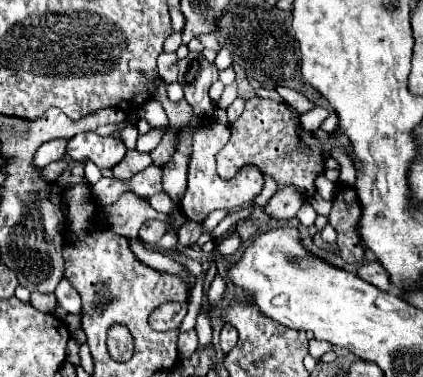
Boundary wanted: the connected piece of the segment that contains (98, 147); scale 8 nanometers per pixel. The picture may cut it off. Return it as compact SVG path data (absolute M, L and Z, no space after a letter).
M88 131L88 133L74 135L70 139L68 155L76 161L90 159L100 169L110 169L110 167L114 167L116 163L122 161L122 157L126 155L126 147L124 147L122 139L100 137L96 133Z

